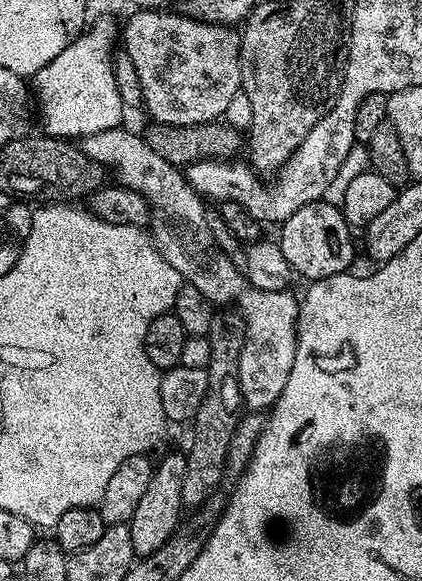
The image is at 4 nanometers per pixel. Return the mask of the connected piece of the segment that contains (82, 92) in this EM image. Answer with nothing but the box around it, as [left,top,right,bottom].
[32,18,123,140]

